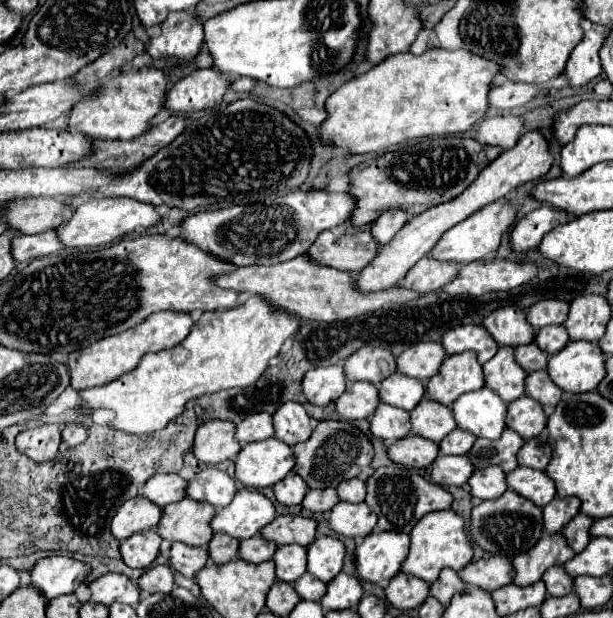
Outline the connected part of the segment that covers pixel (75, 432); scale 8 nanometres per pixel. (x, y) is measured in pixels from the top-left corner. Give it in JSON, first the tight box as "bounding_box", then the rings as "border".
{"bounding_box":[63,422,87,446],"border":[[[83,422],[65,424],[65,428],[63,428],[63,440],[65,440],[69,446],[77,446],[77,444],[81,444],[85,438],[87,438],[87,426],[85,426]]]}

